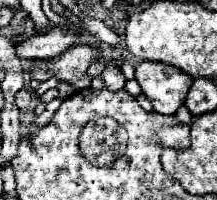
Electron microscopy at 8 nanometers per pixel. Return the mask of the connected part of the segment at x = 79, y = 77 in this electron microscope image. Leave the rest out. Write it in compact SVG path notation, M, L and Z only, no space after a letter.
M70 47L64 53L60 53L54 59L42 59L36 61L30 67L30 75L36 81L46 81L50 77L56 77L58 81L66 81L76 91L90 87L90 77L86 75L88 65L92 63L92 55L86 51L86 47Z

